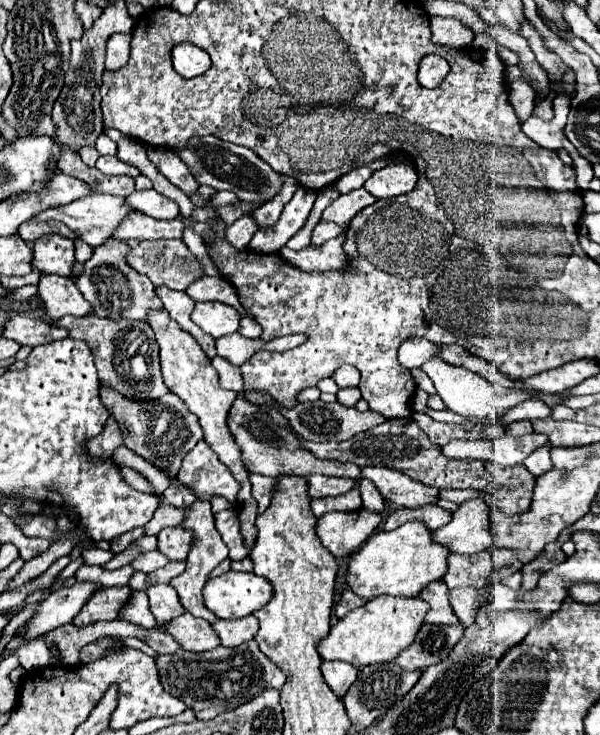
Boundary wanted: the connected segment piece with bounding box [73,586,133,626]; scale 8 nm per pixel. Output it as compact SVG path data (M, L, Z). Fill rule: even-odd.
M113 586L99 590L99 594L95 594L95 598L91 598L91 602L87 602L87 606L83 606L83 610L75 616L73 624L87 626L101 620L117 620L121 608L129 602L131 594L133 590L129 586Z

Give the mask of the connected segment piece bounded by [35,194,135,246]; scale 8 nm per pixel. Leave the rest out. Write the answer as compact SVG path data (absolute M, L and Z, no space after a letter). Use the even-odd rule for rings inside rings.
M89 194L87 198L79 198L67 206L57 206L51 210L43 210L43 214L37 214L35 218L39 220L59 220L63 224L67 224L73 232L77 232L77 236L91 244L91 246L99 246L99 242L105 242L107 238L111 238L111 234L117 230L117 226L121 224L121 220L125 216L129 216L131 212L135 212L133 206L127 204L125 198L119 196L111 196L111 194Z

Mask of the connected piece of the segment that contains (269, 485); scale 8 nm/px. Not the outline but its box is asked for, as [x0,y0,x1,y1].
[249,474,275,514]

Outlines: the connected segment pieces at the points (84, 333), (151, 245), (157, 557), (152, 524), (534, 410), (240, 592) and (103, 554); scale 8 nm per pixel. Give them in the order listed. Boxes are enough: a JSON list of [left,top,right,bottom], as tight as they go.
[[55,314,167,398],[127,240,205,290],[131,550,167,572],[145,506,183,534],[497,400,551,424],[203,570,273,618],[81,548,113,566]]

